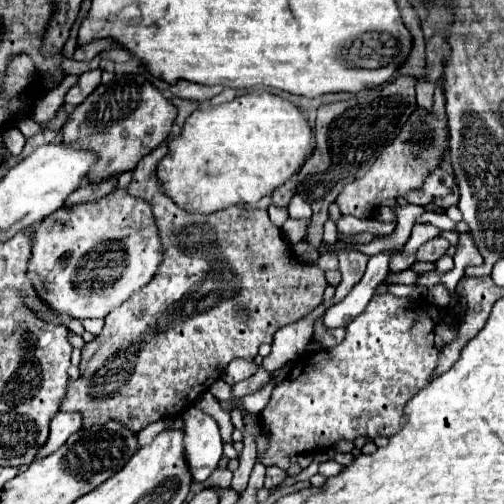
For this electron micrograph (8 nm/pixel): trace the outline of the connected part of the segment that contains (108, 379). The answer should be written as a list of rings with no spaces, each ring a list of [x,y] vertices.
[[[162,194],[162,244],[166,250],[166,258],[162,260],[162,266],[158,268],[158,274],[152,278],[152,282],[148,286],[144,286],[138,294],[134,294],[134,298],[124,302],[120,308],[112,310],[104,318],[106,324],[104,324],[104,330],[100,332],[100,336],[94,342],[86,344],[86,348],[82,350],[80,380],[70,380],[66,402],[62,402],[62,412],[74,412],[74,410],[82,412],[84,426],[102,424],[108,420],[120,420],[120,422],[126,422],[126,426],[130,430],[140,432],[142,428],[146,428],[148,424],[152,424],[160,418],[170,418],[170,416],[180,414],[182,410],[190,408],[190,404],[194,404],[198,400],[198,396],[204,394],[214,380],[218,380],[222,376],[222,370],[234,358],[254,360],[260,344],[264,344],[264,342],[270,344],[274,338],[274,332],[280,326],[286,326],[286,324],[306,318],[316,306],[322,304],[322,294],[326,288],[324,272],[316,270],[316,266],[302,266],[298,262],[298,258],[294,258],[290,246],[286,250],[286,242],[284,242],[280,228],[276,228],[272,224],[272,230],[270,230],[270,218],[268,218],[266,210],[246,210],[242,206],[230,206],[230,208],[214,212],[214,214],[190,214],[190,212],[178,208],[172,198]]]

